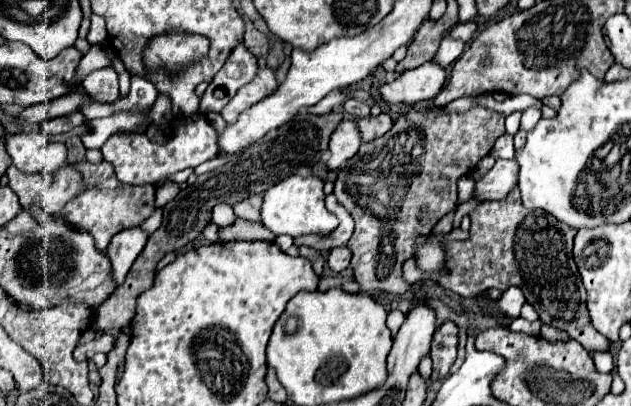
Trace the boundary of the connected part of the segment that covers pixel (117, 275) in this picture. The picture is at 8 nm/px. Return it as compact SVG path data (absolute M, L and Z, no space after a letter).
M139 227L125 229L111 239L111 243L107 247L107 257L111 259L113 279L117 285L121 285L125 281L127 271L131 269L137 255L143 251L145 243L147 243L147 233L141 231Z

